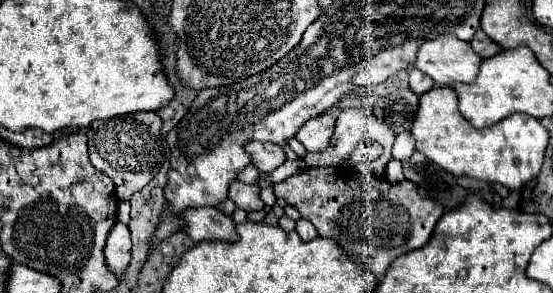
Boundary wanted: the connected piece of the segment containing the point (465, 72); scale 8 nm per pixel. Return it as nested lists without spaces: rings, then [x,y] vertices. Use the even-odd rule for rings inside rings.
[[[444,36],[420,46],[414,66],[428,74],[438,86],[450,86],[454,82],[472,84],[478,76],[482,58],[472,46],[460,38]]]

